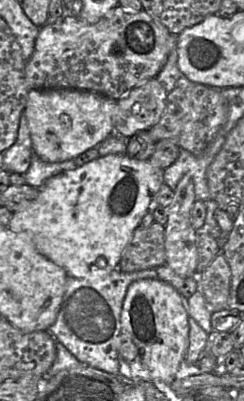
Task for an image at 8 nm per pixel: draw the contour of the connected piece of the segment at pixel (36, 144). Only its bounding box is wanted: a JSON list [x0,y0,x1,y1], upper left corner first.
[24,89,117,162]

